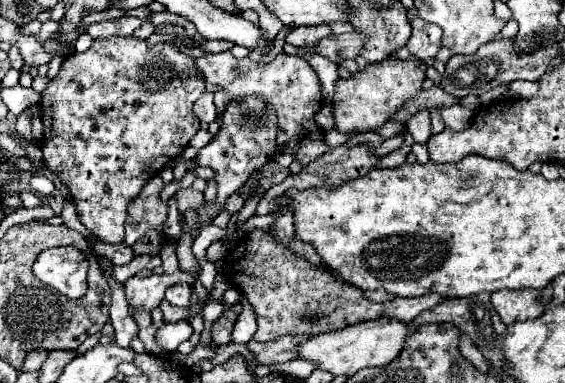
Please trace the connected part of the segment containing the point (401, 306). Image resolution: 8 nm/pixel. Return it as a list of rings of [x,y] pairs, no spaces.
[[[257,228],[249,238],[241,238],[225,254],[221,262],[221,276],[243,294],[253,306],[259,324],[259,334],[255,340],[269,342],[281,336],[315,336],[323,332],[335,332],[351,324],[377,320],[377,318],[395,318],[403,324],[411,322],[419,312],[433,308],[443,300],[439,294],[423,294],[419,298],[395,298],[385,304],[371,302],[363,290],[333,278],[323,266],[305,262],[303,256],[287,250],[277,242],[275,234],[267,228]]]

